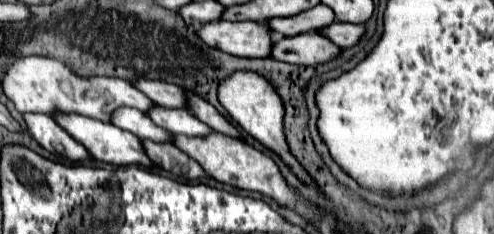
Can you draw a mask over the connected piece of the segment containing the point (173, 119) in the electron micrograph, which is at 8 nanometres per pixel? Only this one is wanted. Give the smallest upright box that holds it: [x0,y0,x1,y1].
[151,107,213,137]

